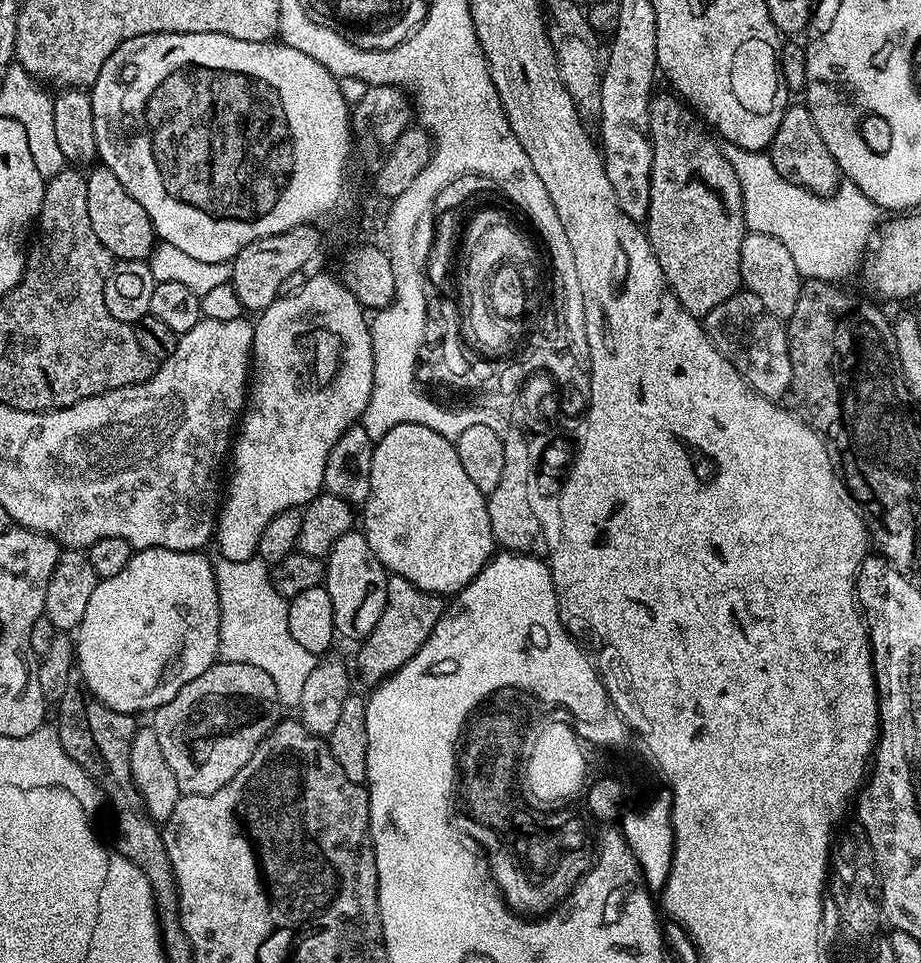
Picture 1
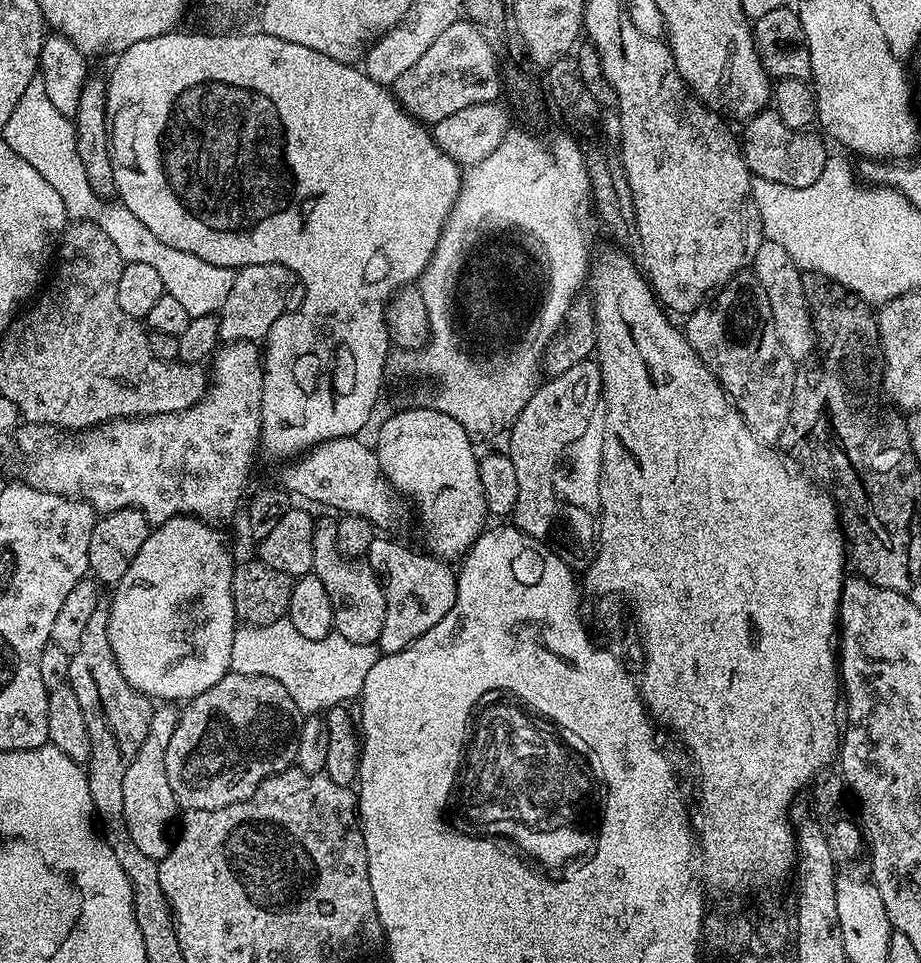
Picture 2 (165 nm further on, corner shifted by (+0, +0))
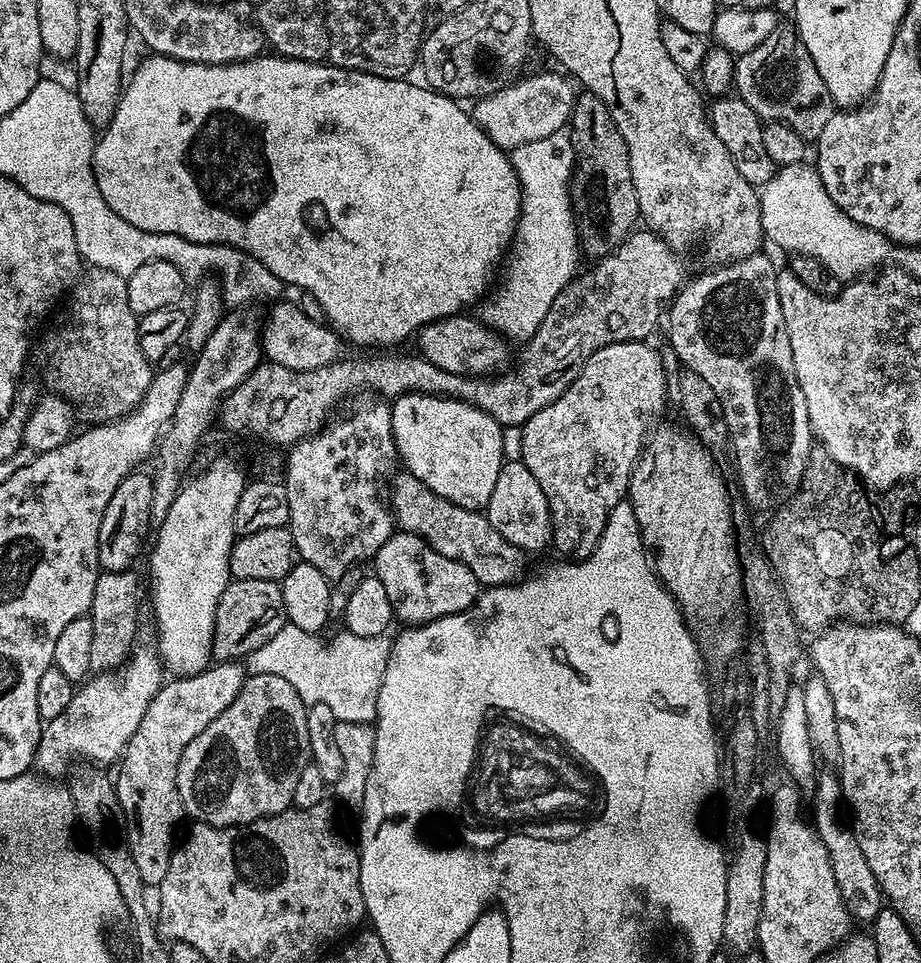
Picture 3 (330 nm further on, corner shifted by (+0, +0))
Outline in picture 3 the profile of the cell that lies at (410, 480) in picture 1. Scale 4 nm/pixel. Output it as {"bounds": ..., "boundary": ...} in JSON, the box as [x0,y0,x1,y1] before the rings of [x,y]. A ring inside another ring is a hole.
{"bounds":[390,392,506,512],"boundary":[[[411,392],[395,397],[390,407],[392,437],[399,463],[405,464],[403,467],[414,478],[420,479],[442,498],[476,512],[487,509],[490,494],[494,494],[494,482],[498,482],[498,470],[506,462],[504,440],[500,437],[502,425],[490,418],[490,414],[478,410],[478,406],[467,404],[465,400],[453,400],[451,396],[427,396],[421,392]]]}

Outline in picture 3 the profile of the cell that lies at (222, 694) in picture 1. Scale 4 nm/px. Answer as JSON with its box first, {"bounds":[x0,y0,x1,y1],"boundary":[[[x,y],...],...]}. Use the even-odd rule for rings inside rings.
{"bounds":[176,674,310,828],"boundary":[[[278,674],[249,675],[244,681],[242,690],[238,690],[234,702],[230,706],[226,706],[226,710],[222,710],[222,714],[218,714],[218,718],[214,718],[214,722],[210,722],[210,726],[206,726],[206,730],[202,730],[202,734],[198,734],[198,738],[194,738],[194,742],[190,742],[190,746],[186,746],[186,750],[182,750],[176,781],[185,817],[191,818],[193,816],[191,818],[193,821],[209,824],[215,828],[231,828],[252,824],[255,820],[263,820],[266,816],[276,816],[279,812],[291,809],[293,807],[294,786],[298,786],[298,777],[301,776],[302,770],[306,770],[306,766],[310,762],[310,742],[306,734],[307,713],[304,700],[296,693],[294,686],[290,686],[290,682],[286,682],[286,678],[278,678]]]}

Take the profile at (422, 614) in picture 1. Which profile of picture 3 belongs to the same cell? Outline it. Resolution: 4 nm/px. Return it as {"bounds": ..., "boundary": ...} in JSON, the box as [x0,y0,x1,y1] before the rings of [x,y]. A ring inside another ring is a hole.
{"bounds":[374,531,482,626],"boundary":[[[393,531],[389,540],[382,543],[376,552],[374,563],[375,578],[386,590],[393,617],[401,620],[404,626],[428,624],[432,620],[464,612],[476,602],[482,591],[476,575],[461,561],[446,558],[414,533]]]}

